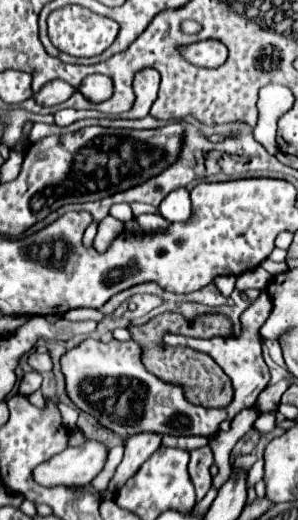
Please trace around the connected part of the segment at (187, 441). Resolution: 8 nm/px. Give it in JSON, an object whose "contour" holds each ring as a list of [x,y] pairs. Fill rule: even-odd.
{"contour":[[[164,437],[164,445],[180,447],[184,451],[192,451],[192,449],[208,445],[208,439],[206,437]]]}

